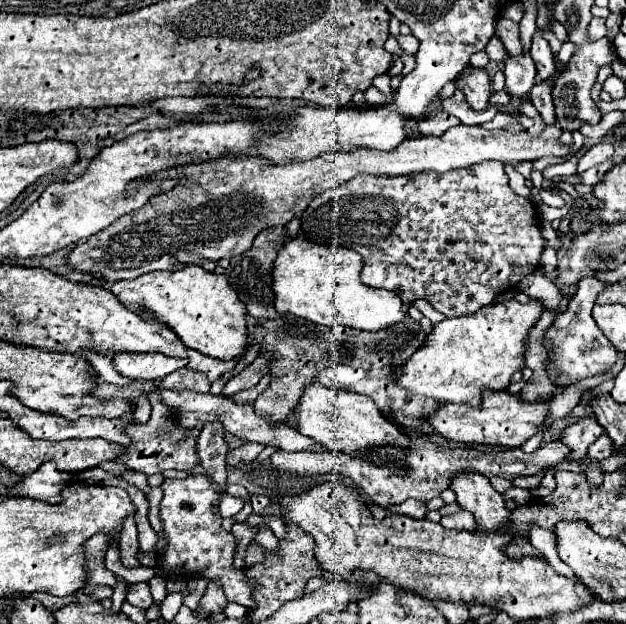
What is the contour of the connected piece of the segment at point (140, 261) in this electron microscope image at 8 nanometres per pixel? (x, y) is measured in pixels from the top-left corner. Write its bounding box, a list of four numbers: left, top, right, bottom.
[68,126,572,282]

